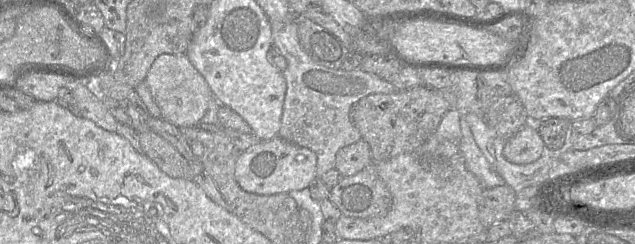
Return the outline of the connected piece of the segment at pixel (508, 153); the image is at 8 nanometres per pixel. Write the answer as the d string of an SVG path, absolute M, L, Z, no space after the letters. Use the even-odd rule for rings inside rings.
M528 122L505 141L503 155L513 164L530 164L545 153L545 145L534 123Z

